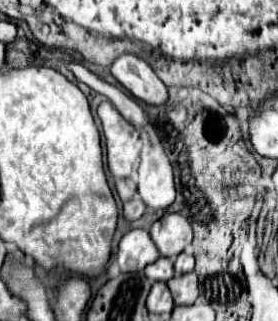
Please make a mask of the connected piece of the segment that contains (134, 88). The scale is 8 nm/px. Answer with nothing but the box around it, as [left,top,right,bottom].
[112,53,168,105]

